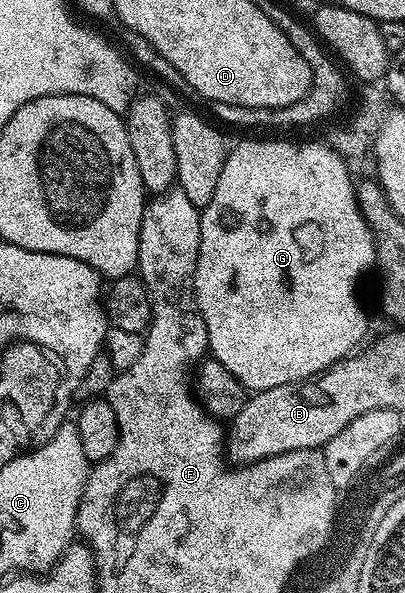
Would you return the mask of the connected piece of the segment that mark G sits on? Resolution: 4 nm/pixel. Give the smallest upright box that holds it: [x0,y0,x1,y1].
[195,141,375,390]

